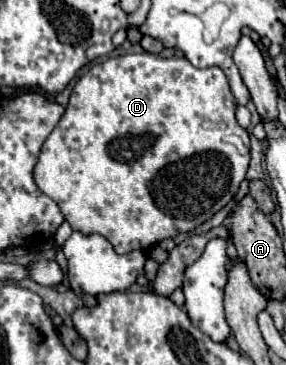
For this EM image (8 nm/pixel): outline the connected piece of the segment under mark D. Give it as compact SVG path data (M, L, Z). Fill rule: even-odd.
M138 53L138 55L120 55L106 59L104 63L94 65L88 73L84 73L70 95L68 107L54 127L54 131L48 135L40 149L40 157L34 165L34 181L38 189L52 197L60 211L64 213L66 221L72 225L74 231L80 231L84 235L102 235L108 239L114 247L116 253L124 255L130 253L132 249L142 249L148 251L154 247L154 243L160 243L164 239L176 237L178 233L188 233L208 221L214 213L218 213L222 207L226 207L230 201L236 199L238 185L246 177L248 163L250 163L250 135L244 127L238 125L236 121L236 101L232 95L232 89L228 85L228 77L224 77L224 71L220 67L208 67L208 69L194 69L188 59L162 59L152 53Z

